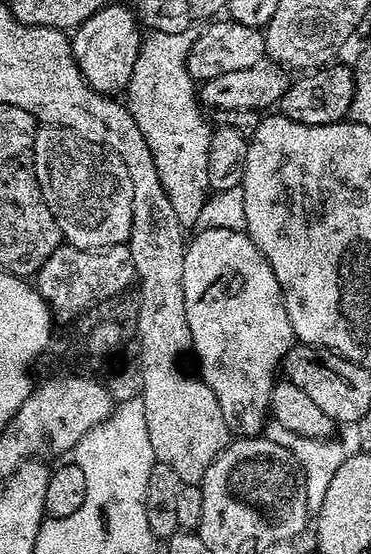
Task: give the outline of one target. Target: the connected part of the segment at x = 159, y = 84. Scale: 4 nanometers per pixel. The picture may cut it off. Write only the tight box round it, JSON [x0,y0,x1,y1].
[123,24,213,229]

